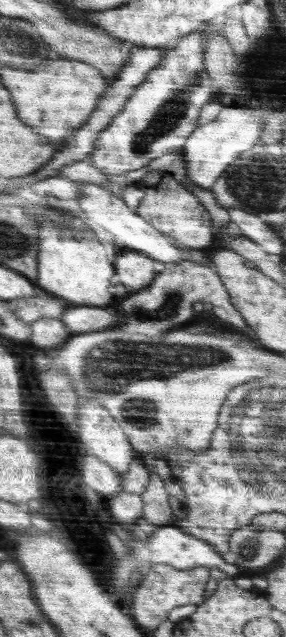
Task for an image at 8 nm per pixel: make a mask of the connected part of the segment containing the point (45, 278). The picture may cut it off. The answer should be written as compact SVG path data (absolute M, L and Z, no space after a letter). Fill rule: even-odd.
M44 221L44 225L40 227L38 259L40 259L38 285L50 295L78 305L108 305L112 301L112 295L108 289L110 289L110 277L114 275L116 251L113 243L100 243L100 238L94 232L85 238L73 238L59 234L58 227L52 221Z

